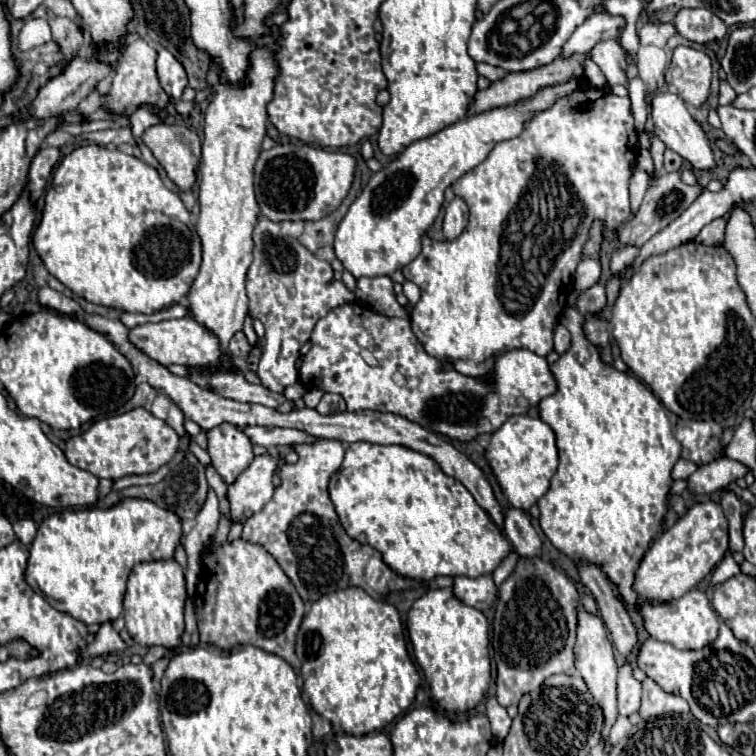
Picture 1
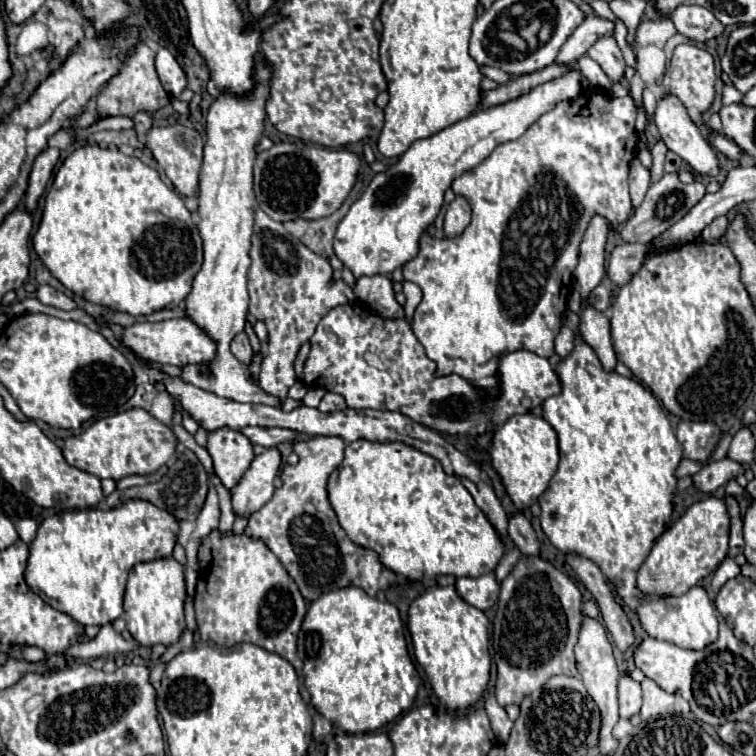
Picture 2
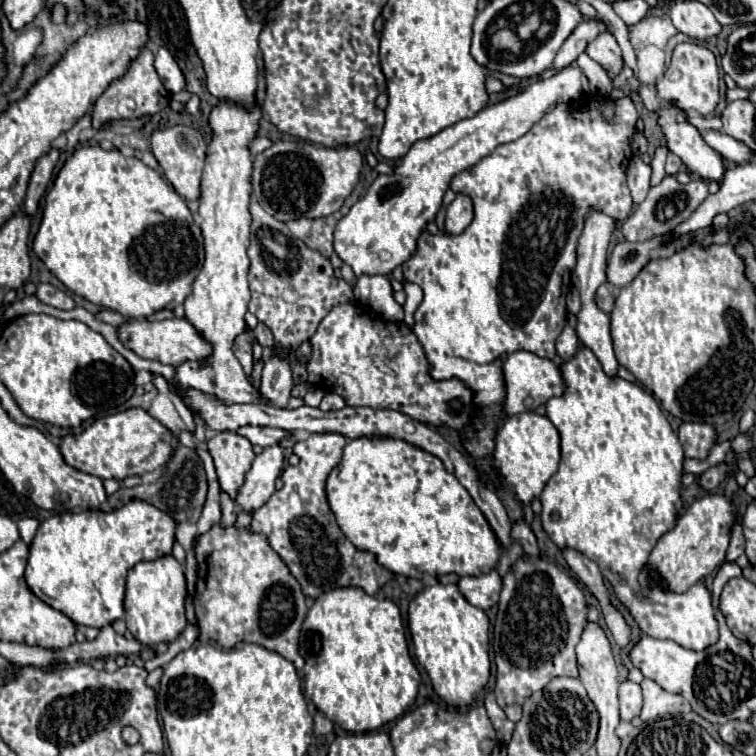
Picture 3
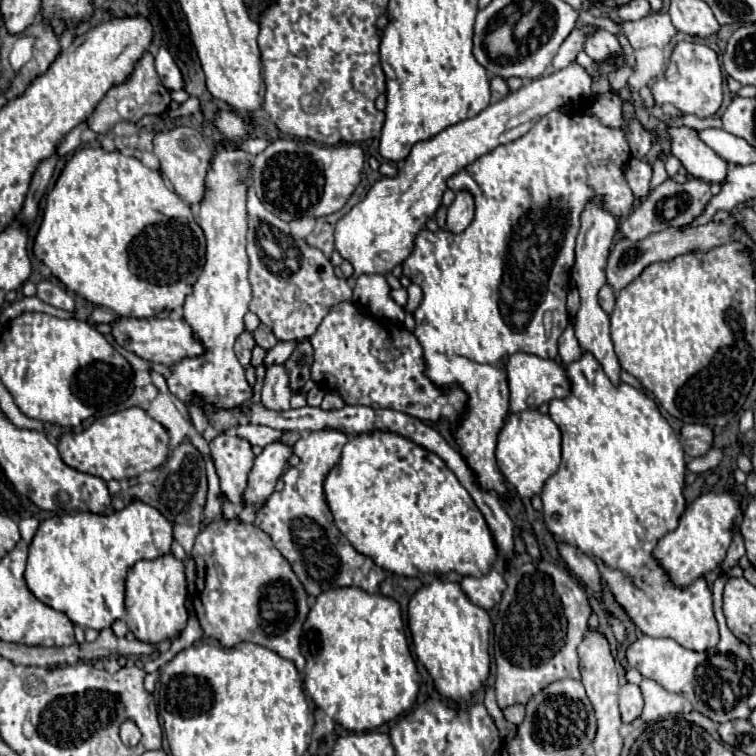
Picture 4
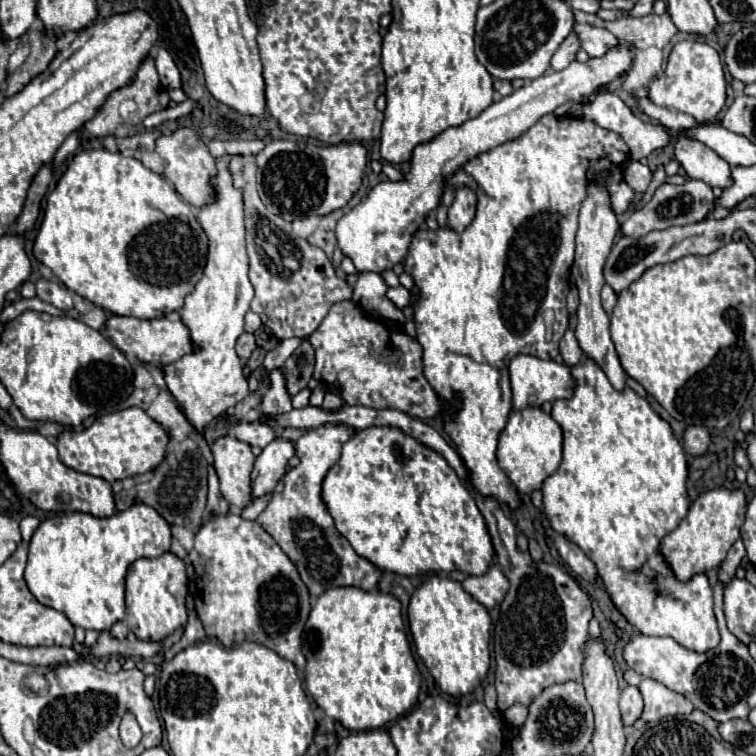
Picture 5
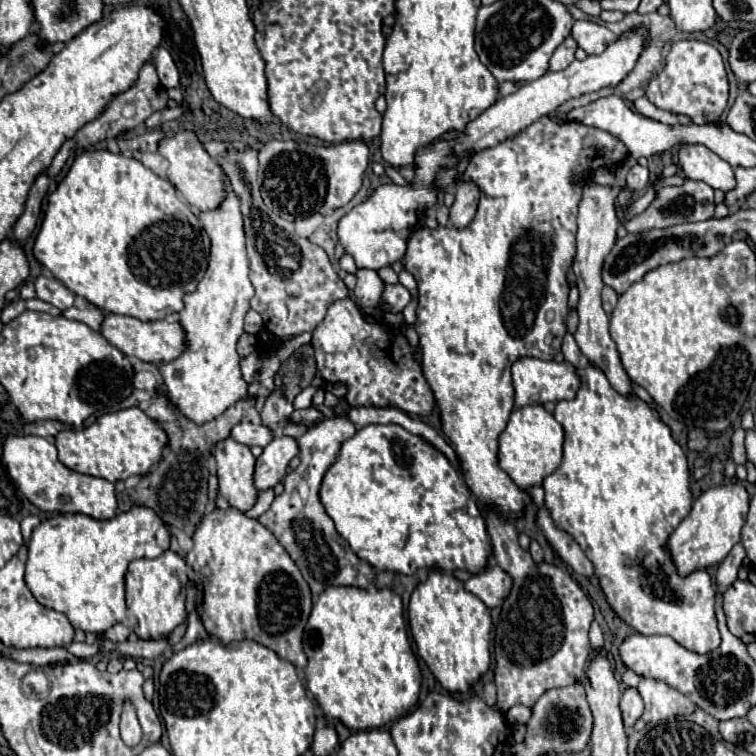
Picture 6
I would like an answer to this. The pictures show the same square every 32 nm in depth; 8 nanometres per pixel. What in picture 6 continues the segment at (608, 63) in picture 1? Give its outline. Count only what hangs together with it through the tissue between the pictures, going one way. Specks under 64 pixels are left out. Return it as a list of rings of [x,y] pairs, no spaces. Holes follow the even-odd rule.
[[[586,20],[574,22],[572,36],[586,54],[600,54],[604,48],[608,48],[608,44],[612,44],[612,40],[616,40],[616,36],[606,26],[598,26]]]

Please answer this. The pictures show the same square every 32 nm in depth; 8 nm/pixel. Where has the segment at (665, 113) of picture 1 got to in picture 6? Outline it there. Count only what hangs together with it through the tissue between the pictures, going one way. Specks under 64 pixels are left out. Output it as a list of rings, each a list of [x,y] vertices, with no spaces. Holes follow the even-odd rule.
[[[680,144],[678,160],[686,178],[690,180],[702,180],[712,188],[720,188],[722,192],[736,186],[732,166],[702,144]]]

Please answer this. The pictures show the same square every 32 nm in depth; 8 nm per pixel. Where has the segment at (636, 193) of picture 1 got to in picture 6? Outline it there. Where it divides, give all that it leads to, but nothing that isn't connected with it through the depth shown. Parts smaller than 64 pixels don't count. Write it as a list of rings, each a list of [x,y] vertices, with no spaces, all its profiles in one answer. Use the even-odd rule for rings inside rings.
[[[634,164],[628,174],[626,174],[626,186],[630,190],[644,190],[650,182],[650,174],[648,174],[648,168],[640,166],[640,164]]]

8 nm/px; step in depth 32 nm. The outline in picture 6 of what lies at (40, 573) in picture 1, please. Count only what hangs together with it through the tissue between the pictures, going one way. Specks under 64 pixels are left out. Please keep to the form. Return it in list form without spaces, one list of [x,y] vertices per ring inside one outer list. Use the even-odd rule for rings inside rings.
[[[134,506],[110,520],[60,514],[34,528],[28,542],[26,584],[32,596],[68,616],[74,628],[102,634],[126,618],[124,574],[132,560],[156,558],[170,546],[170,532],[152,508]]]

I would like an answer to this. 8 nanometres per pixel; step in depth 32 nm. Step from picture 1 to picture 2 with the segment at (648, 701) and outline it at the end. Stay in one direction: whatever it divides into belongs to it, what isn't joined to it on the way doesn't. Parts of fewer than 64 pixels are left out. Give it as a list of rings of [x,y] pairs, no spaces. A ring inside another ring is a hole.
[[[650,678],[642,680],[642,692],[644,692],[644,704],[642,704],[642,710],[640,710],[642,720],[662,718],[666,714],[686,714],[686,712],[690,712],[688,702],[682,696],[664,692]]]

